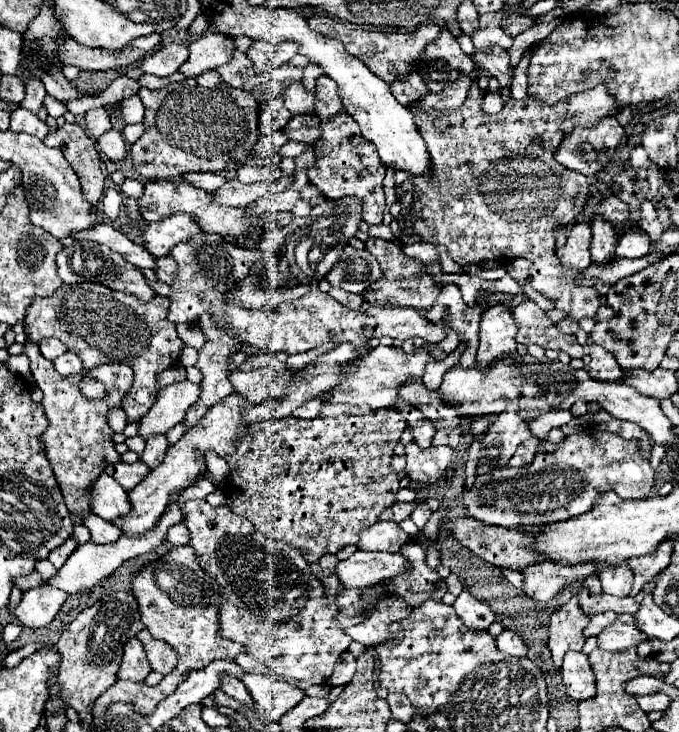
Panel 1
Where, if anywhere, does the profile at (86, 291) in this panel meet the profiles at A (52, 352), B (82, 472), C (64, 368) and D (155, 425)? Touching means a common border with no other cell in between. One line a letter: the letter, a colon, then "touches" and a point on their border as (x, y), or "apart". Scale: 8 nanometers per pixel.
A: touches (55, 338)
B: touches (118, 363)
C: touches (79, 358)
D: touches (152, 404)

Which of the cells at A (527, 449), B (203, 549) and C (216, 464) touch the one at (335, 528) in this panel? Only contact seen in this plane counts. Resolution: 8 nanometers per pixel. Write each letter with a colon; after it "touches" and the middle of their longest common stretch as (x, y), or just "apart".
A: apart
B: touches (269, 537)
C: touches (228, 469)

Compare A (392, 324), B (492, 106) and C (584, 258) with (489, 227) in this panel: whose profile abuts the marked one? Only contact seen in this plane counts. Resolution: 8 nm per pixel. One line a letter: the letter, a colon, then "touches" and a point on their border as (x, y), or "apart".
A: apart
B: touches (487, 113)
C: touches (562, 264)

